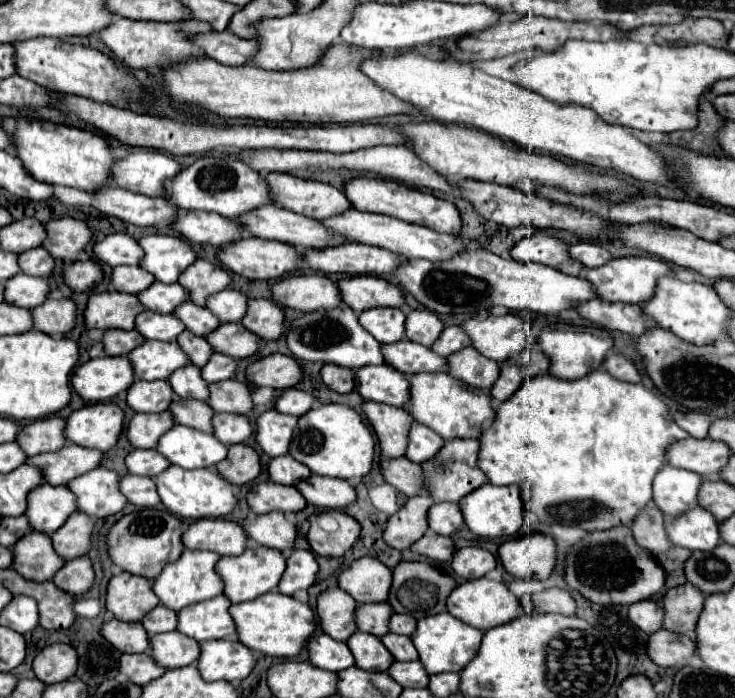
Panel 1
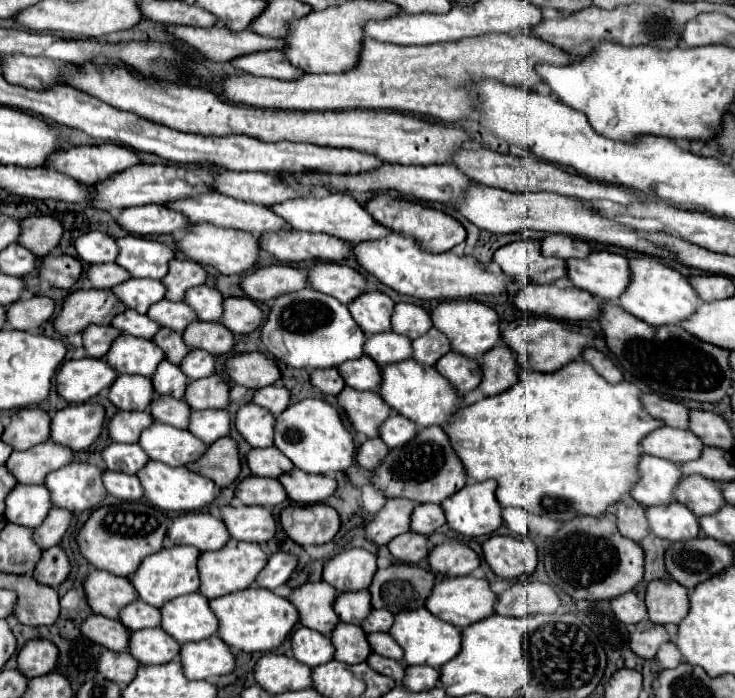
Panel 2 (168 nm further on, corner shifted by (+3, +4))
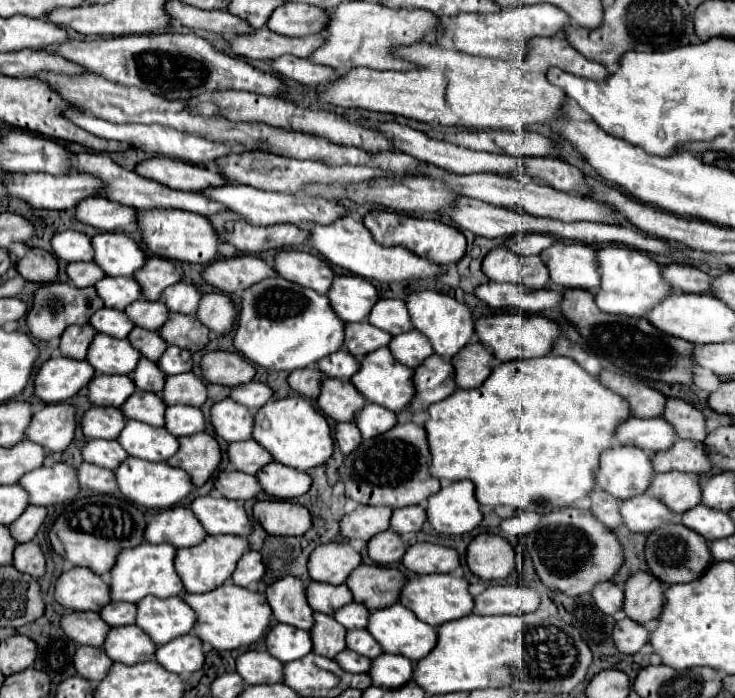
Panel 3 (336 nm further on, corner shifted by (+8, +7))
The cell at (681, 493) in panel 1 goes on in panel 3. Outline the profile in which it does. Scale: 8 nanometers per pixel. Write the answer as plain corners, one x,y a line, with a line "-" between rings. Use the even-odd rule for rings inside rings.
612,447
600,455
596,487
616,499
630,499
646,493
654,477
652,457
636,447

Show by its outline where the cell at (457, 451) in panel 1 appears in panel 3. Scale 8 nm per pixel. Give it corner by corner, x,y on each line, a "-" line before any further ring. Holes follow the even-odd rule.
398,423
380,437
364,439
358,449
344,455
338,467
338,477
344,483
344,495
360,505
388,505
408,507
424,505
426,499
440,491
440,481
428,473
428,443
426,431
416,423

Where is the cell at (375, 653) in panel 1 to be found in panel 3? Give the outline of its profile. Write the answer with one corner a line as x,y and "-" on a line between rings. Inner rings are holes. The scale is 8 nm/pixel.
314,613
314,627
310,629
312,653
332,659
336,653
346,649
344,633
346,633
346,629
340,623
332,621
330,615

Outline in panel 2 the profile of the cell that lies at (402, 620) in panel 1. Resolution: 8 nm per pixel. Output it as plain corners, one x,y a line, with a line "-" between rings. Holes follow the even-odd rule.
371,610
367,620
361,624
361,628
365,632
389,632
389,628
393,626
393,620
395,616
387,610

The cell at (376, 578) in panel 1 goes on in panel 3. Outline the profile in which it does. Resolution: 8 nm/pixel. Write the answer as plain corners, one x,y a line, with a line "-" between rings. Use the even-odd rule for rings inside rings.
344,541
318,545
308,557
310,579
330,585
342,585
358,565
360,553

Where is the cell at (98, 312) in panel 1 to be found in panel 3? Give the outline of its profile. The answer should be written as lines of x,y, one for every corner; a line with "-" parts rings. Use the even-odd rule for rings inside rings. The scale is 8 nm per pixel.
50,281
40,285
34,291
34,301
32,301
32,309
26,315
26,325
32,337
36,337
38,341
52,341
54,337
60,337
62,331
70,325
86,325
88,319
100,309
104,307
104,303
100,301
100,297
96,295
94,287
86,287
86,289
78,289
72,283
60,283
60,281

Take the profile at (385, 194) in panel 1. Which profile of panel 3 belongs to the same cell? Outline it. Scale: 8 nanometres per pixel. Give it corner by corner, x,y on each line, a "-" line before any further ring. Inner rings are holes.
376,209
364,217
364,225
372,233
372,237
380,245
404,245
408,251
416,253
418,257
428,257
428,261
436,261
436,265
452,265
458,263
460,257
464,257
466,251
466,237
452,225
444,225
438,221
426,221
426,219
416,219
408,215
398,215
392,211
382,211

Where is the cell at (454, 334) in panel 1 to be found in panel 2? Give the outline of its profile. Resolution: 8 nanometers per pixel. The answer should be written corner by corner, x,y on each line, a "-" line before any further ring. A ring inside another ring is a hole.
431,328
425,336
419,336
413,340
413,360
421,364
435,366
441,356
445,356
451,350
449,338
443,332
437,332

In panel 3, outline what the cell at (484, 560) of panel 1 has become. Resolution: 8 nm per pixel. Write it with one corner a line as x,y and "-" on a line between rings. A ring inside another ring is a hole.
414,543
402,557
406,569
426,575
426,573
450,573
460,565
458,553
454,549
432,545
432,543

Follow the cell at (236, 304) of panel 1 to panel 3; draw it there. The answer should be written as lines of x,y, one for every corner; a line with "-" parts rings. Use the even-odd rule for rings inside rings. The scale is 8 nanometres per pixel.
180,281
180,283
170,285
168,289
164,289
162,301
164,301
164,305
168,307
168,311
194,315
196,309
198,309
200,291
198,291
194,285
186,285
186,283

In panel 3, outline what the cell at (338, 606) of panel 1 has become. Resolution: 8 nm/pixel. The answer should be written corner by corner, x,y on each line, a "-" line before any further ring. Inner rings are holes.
284,577
266,587
266,601
272,607
272,617
278,623
288,623
298,629
312,629
312,609
306,601
306,585
298,577

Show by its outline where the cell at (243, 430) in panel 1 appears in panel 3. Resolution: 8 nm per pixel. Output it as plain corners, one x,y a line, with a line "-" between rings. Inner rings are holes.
172,405
166,409
166,425
168,433
174,437
186,437
204,431
204,415
198,407
188,405

